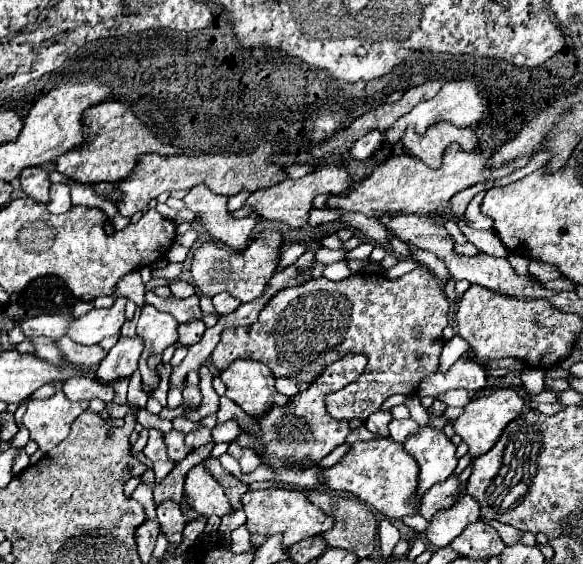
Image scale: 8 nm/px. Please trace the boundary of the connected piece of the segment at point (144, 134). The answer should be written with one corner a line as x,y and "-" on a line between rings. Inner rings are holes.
105,100
85,110
83,114
83,144
65,152
55,160
57,172
77,182
121,182
137,166
137,158
143,154
157,152
165,156
177,155
179,150
163,144
153,136
151,130
137,120
131,110
119,100

